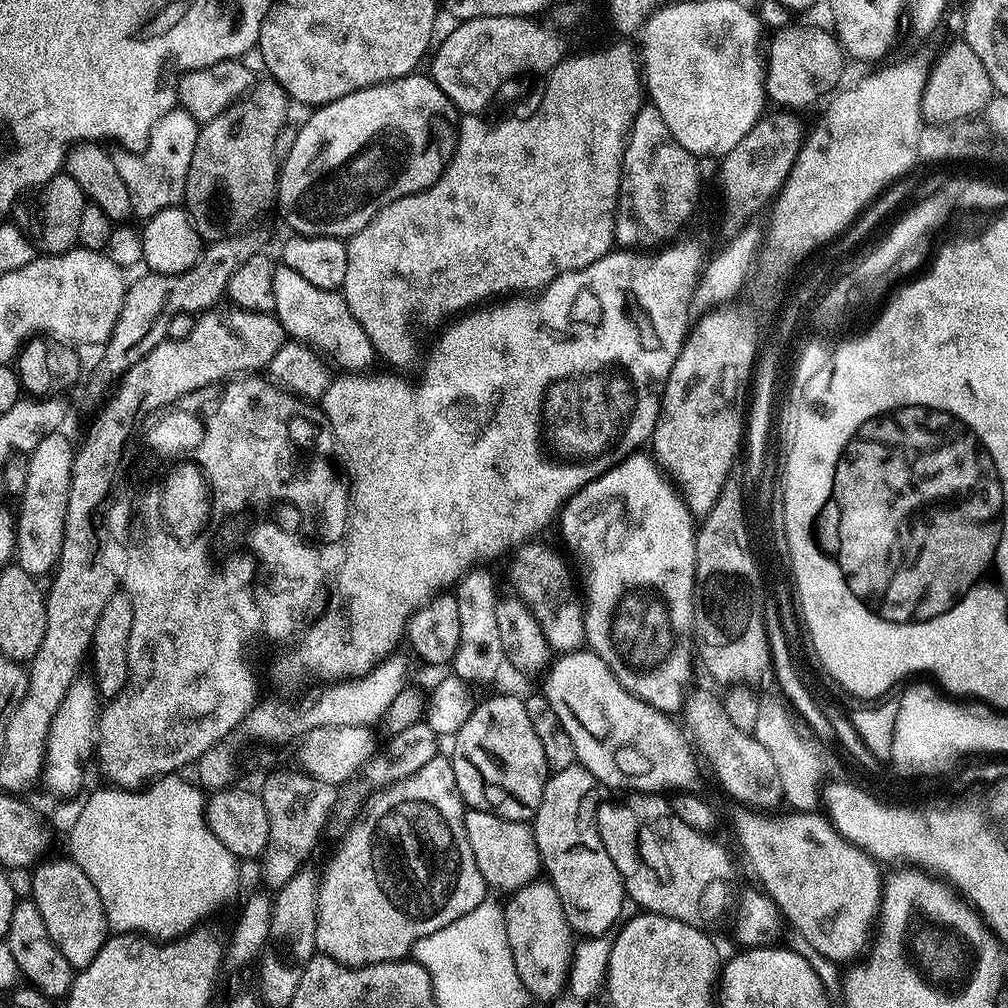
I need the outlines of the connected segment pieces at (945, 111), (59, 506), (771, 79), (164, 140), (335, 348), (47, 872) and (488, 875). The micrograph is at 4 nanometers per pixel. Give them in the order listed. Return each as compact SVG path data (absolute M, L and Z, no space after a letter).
M956 38L940 52L936 61L931 61L928 78L920 95L920 114L925 125L944 125L987 109L994 98L994 89L990 74L986 74L986 66L982 66L982 58L970 50L964 39Z
M63 431L51 432L26 456L29 473L26 479L26 492L18 499L20 516L18 512L15 519L14 560L22 566L22 570L26 570L26 574L37 578L55 573L56 564L62 554L62 538L66 530L66 502L70 498L74 455L74 444L71 444L64 435Z
M795 24L779 29L773 35L776 37L766 44L764 90L767 99L781 104L784 110L808 108L819 96L827 97L837 87L835 84L844 72L846 61L846 53L831 31L823 32L820 28L803 28Z
M183 110L168 112L153 123L148 147L140 155L128 154L117 159L118 174L130 190L132 211L137 217L147 218L167 208L175 208L184 199L186 174L190 170L190 158L194 158L194 146L201 125Z
M282 264L274 274L274 300L274 315L283 326L285 335L297 343L307 344L325 359L334 360L345 373L365 373L377 361L373 343L361 323L350 312L341 291L322 290L313 286L302 274Z
M65 858L65 860L46 860L41 859L39 863L32 868L32 901L38 906L42 914L42 922L46 922L46 931L50 933L50 938L54 938L54 946L62 950L66 962L74 970L79 970L90 966L94 958L98 958L98 950L108 941L110 929L108 919L102 906L102 898L98 898L98 890L94 890L94 882L80 867L76 865L75 860Z
M468 810L464 813L464 829L474 854L474 862L489 889L501 888L504 894L517 892L541 875L540 851L535 831L519 820L503 820L493 812Z

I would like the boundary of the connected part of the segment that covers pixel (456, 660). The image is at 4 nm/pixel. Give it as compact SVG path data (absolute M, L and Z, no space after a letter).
M472 566L456 581L454 585L454 595L458 602L458 626L460 633L458 634L458 650L454 654L450 665L451 671L458 679L473 684L488 684L500 672L500 667L505 667L504 651L502 650L502 637L498 634L498 610L496 609L496 601L498 599L498 591L496 592L496 584L487 567Z

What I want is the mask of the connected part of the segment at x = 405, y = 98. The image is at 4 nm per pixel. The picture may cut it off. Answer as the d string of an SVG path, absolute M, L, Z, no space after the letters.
M413 74L403 76L397 80L389 80L386 84L375 84L369 88L363 88L357 92L346 94L337 100L331 100L328 104L321 104L315 109L316 112L308 121L301 123L297 130L297 138L294 146L290 149L290 154L282 160L278 168L278 179L276 182L275 203L280 204L280 216L292 227L291 231L298 236L335 236L337 238L347 238L352 236L362 226L366 226L376 217L378 210L390 206L398 198L406 198L415 192L424 192L437 178L444 173L444 167L448 165L448 160L452 157L452 151L456 148L456 134L458 131L458 110L438 90L438 86L432 81L431 75Z

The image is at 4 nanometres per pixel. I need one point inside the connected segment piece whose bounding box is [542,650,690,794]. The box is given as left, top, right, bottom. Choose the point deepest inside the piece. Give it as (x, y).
(625, 743)

